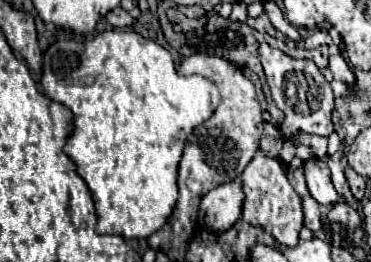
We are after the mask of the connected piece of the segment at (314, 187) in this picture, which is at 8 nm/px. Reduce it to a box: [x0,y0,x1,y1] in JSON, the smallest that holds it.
[304,159,340,205]

